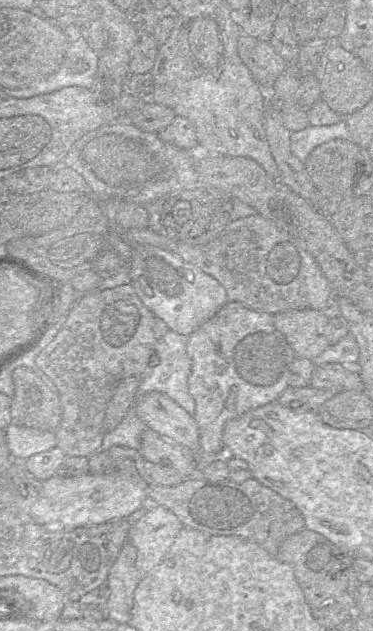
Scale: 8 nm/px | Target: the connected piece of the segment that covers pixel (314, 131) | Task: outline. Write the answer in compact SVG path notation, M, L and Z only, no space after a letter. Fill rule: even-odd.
M344 119L332 125L308 125L303 130L292 132L290 137L291 151L304 163L317 146L333 139L352 141Z

